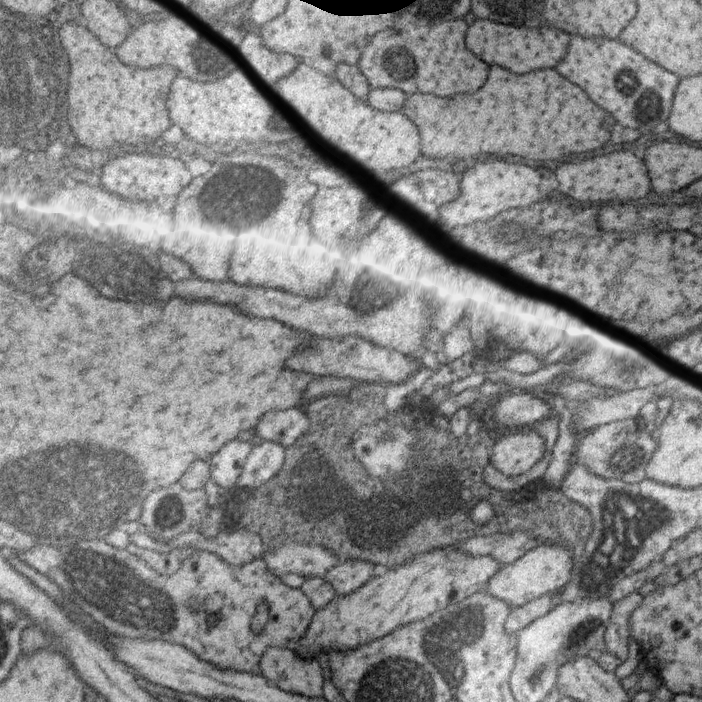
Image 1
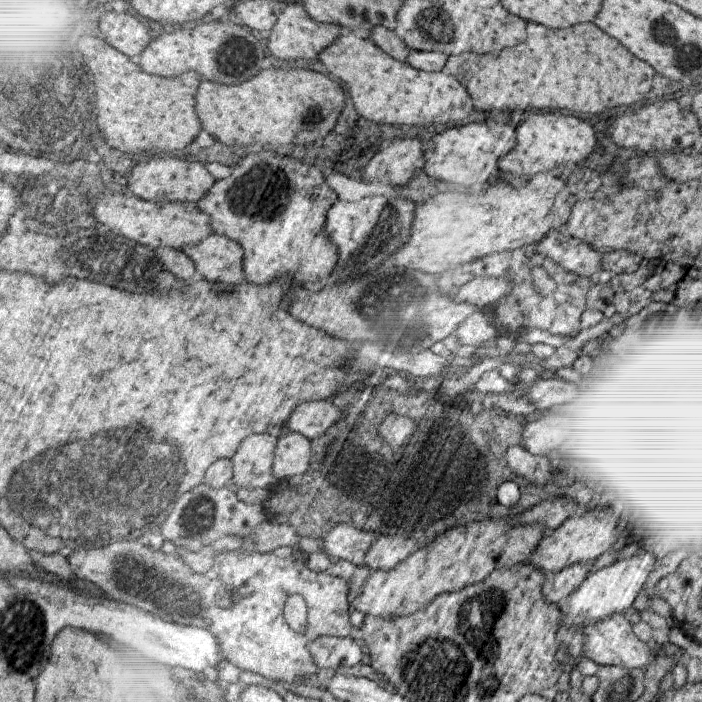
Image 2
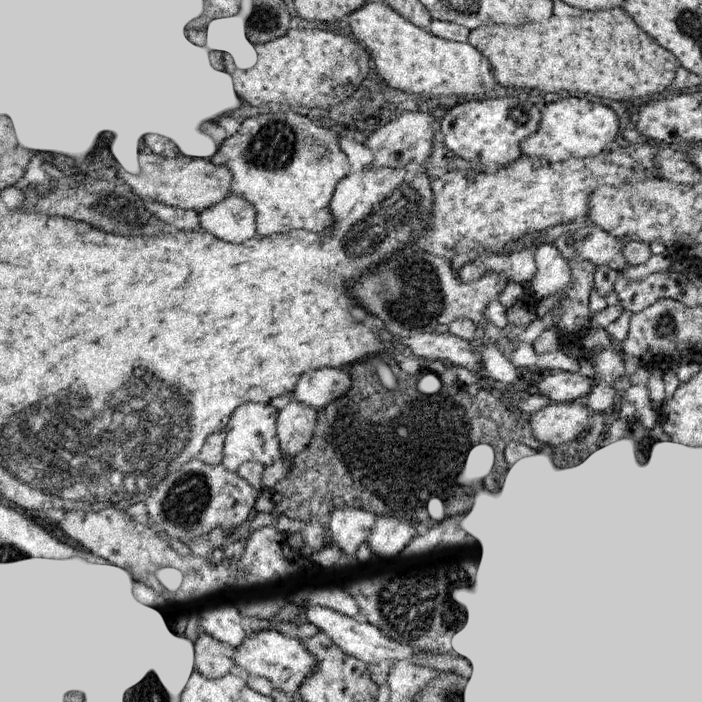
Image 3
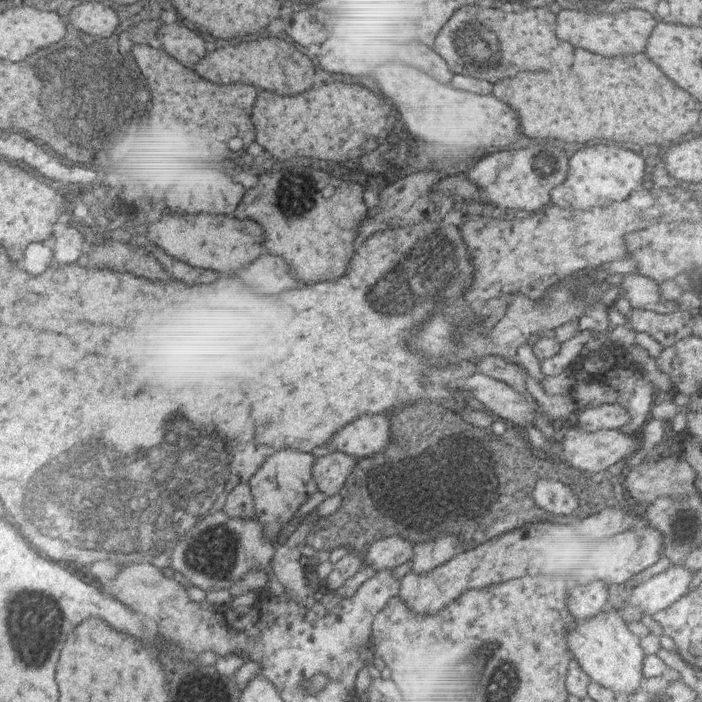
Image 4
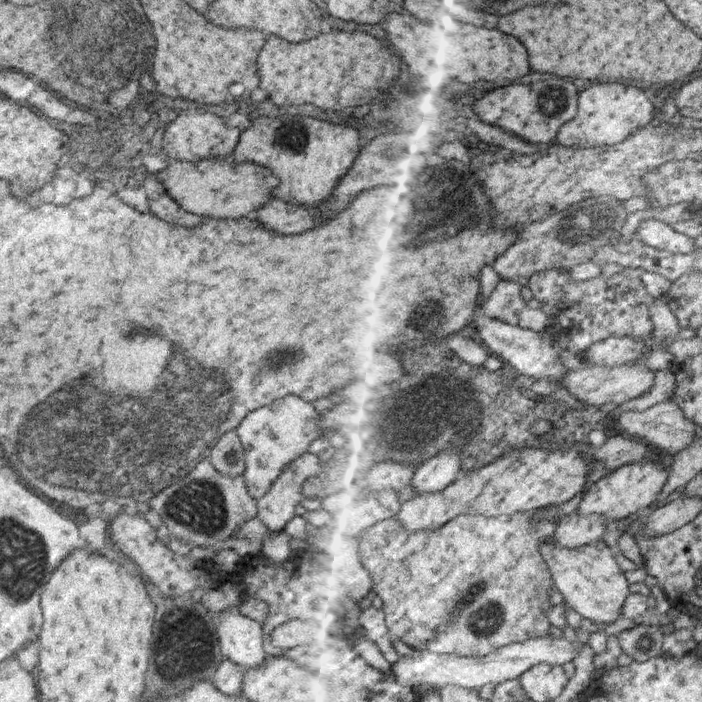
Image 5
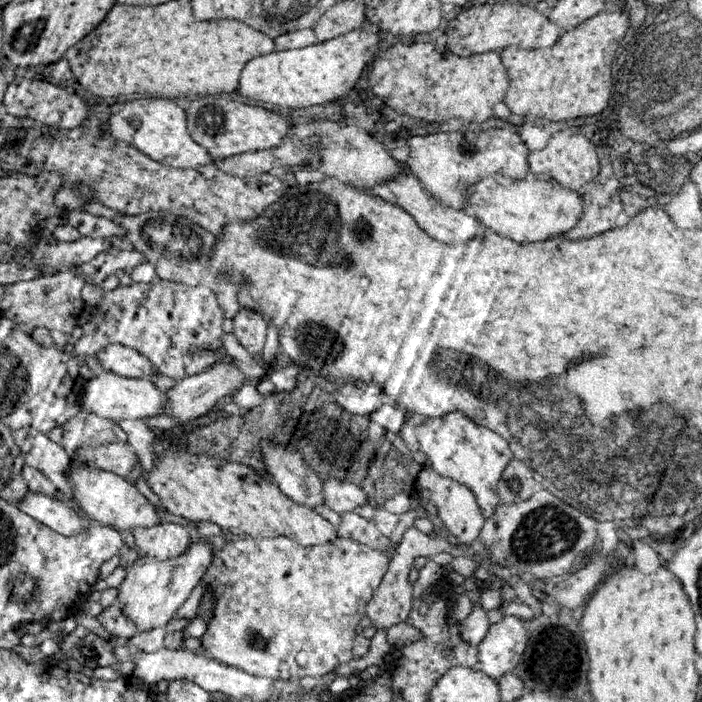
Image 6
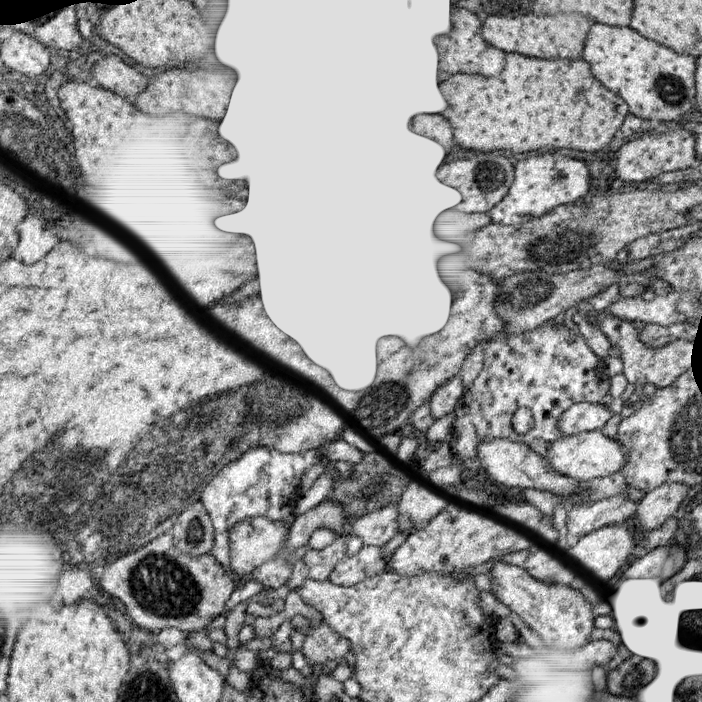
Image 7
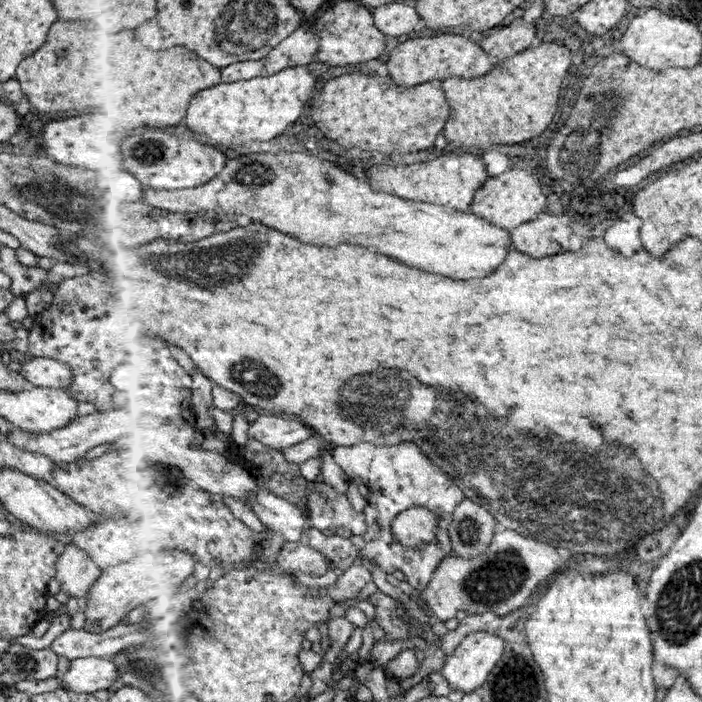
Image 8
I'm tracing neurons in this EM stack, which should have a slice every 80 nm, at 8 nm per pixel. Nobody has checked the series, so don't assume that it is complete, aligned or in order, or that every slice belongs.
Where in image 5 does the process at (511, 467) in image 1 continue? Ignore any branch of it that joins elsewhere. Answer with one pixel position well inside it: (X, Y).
(598, 384)

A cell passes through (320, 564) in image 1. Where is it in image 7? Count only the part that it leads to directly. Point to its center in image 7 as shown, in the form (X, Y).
(375, 530)

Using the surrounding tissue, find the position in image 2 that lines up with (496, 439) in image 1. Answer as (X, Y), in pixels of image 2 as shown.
(515, 422)

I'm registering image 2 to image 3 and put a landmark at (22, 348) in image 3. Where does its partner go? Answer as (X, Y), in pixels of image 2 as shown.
(22, 398)

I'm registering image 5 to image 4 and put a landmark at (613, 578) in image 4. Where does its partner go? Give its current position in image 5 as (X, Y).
(604, 515)

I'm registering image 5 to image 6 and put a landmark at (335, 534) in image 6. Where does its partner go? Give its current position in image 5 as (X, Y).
(409, 508)

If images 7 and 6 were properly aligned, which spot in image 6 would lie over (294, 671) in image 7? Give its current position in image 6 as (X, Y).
(415, 627)

